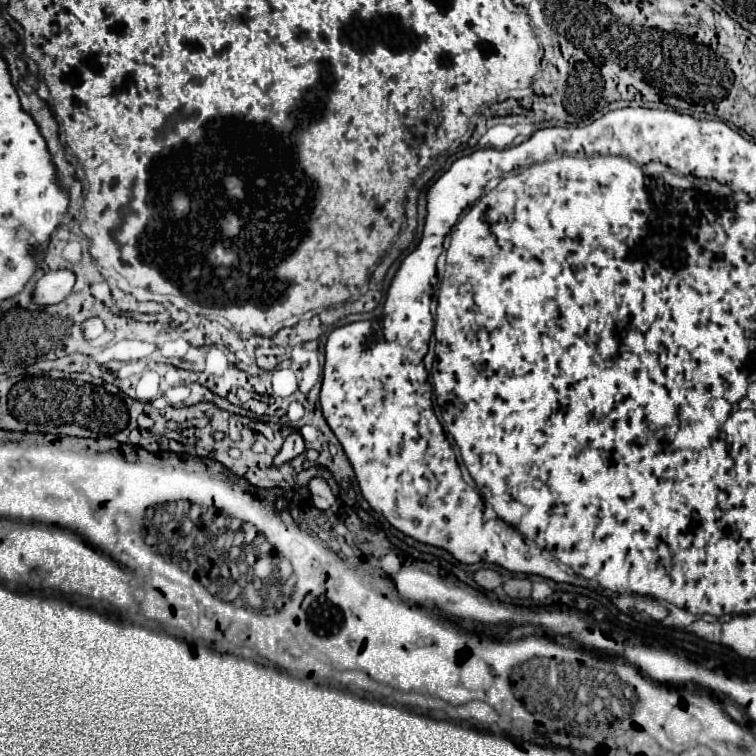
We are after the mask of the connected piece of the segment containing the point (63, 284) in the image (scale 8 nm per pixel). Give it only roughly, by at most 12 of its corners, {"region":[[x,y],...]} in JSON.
{"region":[[50,270],[36,282],[32,302],[58,304],[72,292],[72,270]]}

